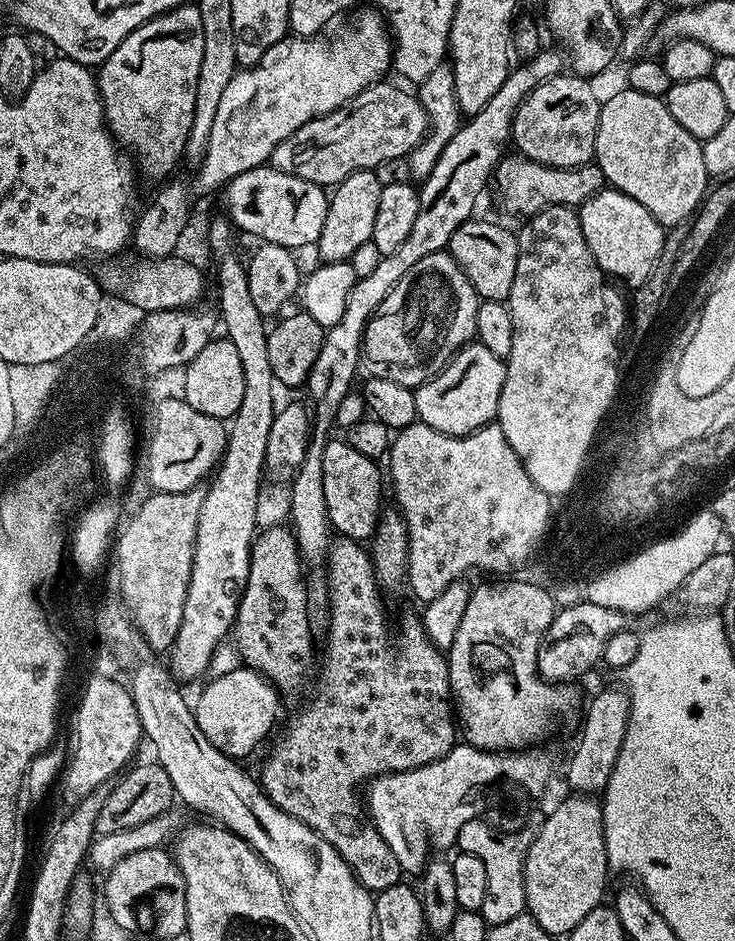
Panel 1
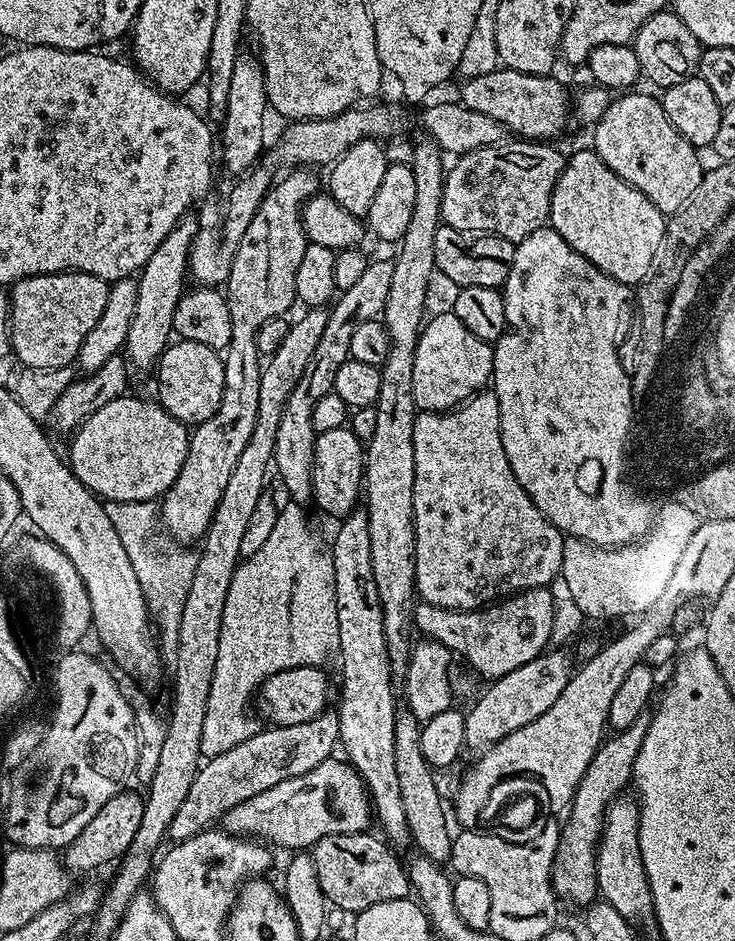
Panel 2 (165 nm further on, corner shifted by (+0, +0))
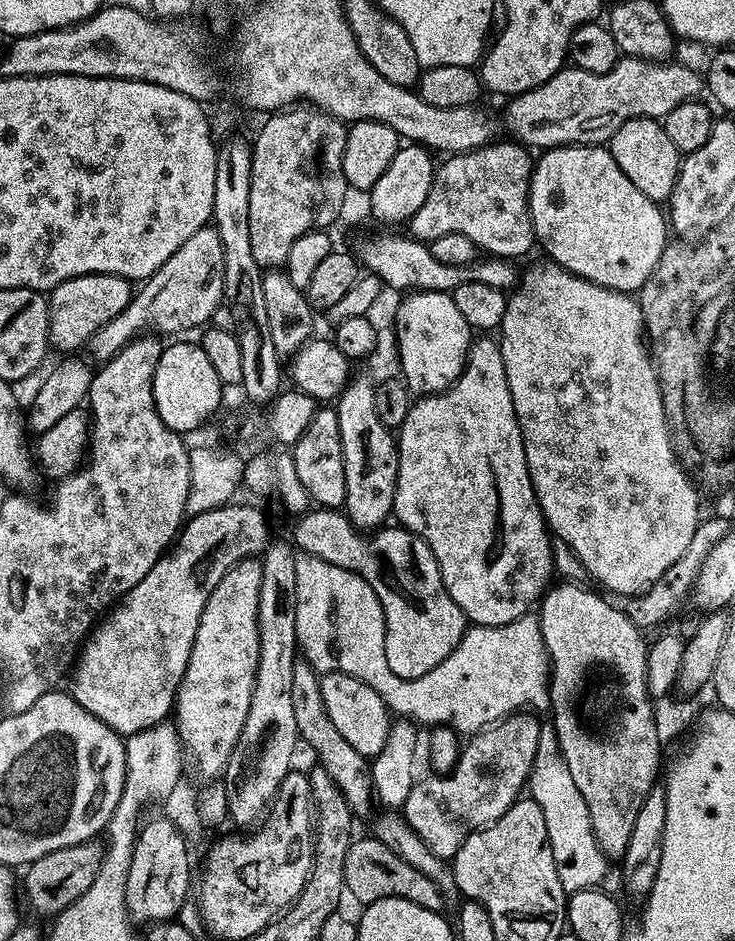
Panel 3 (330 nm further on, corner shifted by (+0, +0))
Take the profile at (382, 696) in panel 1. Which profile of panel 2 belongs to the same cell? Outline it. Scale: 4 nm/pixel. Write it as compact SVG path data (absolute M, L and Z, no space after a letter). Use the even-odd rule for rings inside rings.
M371 831L330 834L312 845L310 855L314 862L314 870L318 870L318 886L322 886L324 898L333 909L341 908L344 912L355 914L370 906L378 906L378 902L403 900L409 895L408 873L402 860L400 864L399 858L396 857L399 855L379 835L372 835Z

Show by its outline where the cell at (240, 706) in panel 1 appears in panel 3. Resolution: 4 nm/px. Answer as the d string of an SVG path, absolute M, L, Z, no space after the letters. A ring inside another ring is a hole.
M326 672L320 677L322 702L330 722L338 729L338 734L358 750L358 754L369 758L377 754L386 746L388 731L392 725L390 709L384 704L383 698L378 695L366 682L358 682L358 678L350 678L350 674L341 672Z

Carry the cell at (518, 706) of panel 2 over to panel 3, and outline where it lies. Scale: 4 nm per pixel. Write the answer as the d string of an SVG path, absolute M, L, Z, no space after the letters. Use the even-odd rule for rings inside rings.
M532 714L507 716L499 724L473 735L469 739L472 741L463 745L460 757L456 759L451 772L428 774L425 780L417 779L413 783L410 798L406 798L402 809L404 821L412 827L414 834L418 834L418 838L426 844L428 849L441 860L451 861L462 846L462 842L466 842L470 834L502 818L502 814L506 814L506 810L510 810L510 806L521 799L528 778L532 774L534 754L538 754L538 738L542 727L541 721L538 722L534 717L524 715Z

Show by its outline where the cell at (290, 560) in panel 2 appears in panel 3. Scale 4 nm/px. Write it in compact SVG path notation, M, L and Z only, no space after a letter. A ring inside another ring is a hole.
M301 555L296 561L296 577L296 642L303 659L321 674L341 672L350 674L350 678L358 678L358 682L366 682L366 686L373 688L397 717L411 720L417 726L428 724L427 726L451 728L457 734L479 734L484 729L499 724L507 716L515 716L527 709L524 708L527 704L532 708L549 707L548 651L544 648L540 621L535 615L523 616L506 626L491 628L478 624L469 627L460 639L460 645L442 662L438 662L434 670L422 674L417 680L403 680L386 663L386 622L384 611L378 602L378 594L370 590L370 586L359 574L342 566L330 566L330 562L322 562L322 558Z

